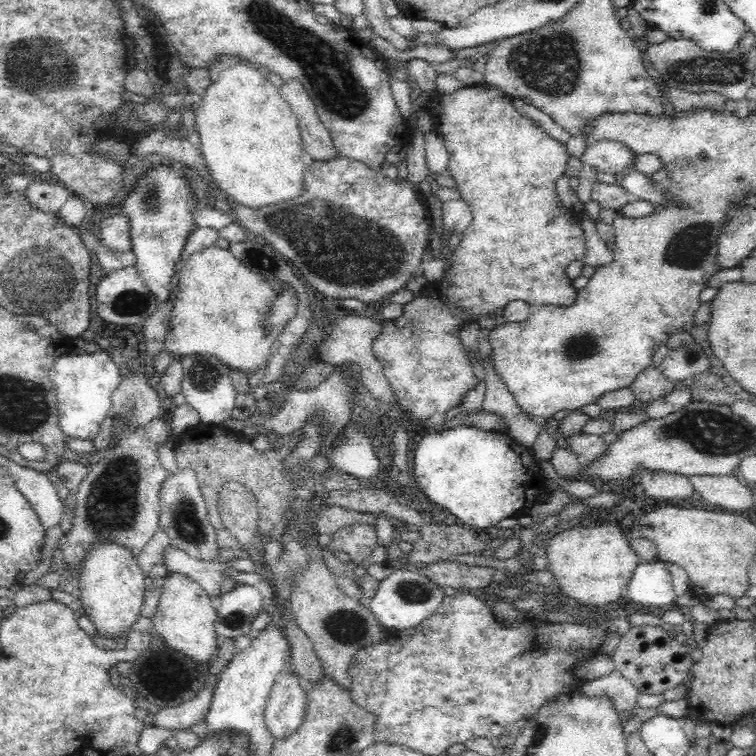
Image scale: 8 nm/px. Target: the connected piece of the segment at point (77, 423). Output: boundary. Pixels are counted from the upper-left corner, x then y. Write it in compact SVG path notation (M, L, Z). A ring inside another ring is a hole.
M105 350L80 352L60 356L52 366L49 378L57 394L61 432L72 438L93 441L98 437L102 422L112 414L112 394L123 380L118 366Z

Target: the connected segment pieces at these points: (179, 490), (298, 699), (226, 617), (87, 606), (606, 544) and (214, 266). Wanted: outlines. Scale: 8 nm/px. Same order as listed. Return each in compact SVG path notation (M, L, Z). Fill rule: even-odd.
M179 469L174 476L169 476L165 484L160 488L160 508L159 524L167 532L171 544L186 554L198 560L217 560L226 555L217 546L217 532L209 523L207 515L207 505L199 482L196 480L196 473L190 469Z
M283 672L265 706L265 723L273 738L290 736L304 722L307 685L294 672Z
M237 584L216 601L215 629L219 637L239 638L248 635L252 622L265 607L264 598L256 587Z
M100 541L85 556L79 574L81 603L96 629L95 635L104 639L127 639L132 626L141 617L146 592L145 578L136 557L123 545Z
M608 521L594 526L574 526L558 532L549 540L545 555L549 562L547 569L554 574L553 578L560 586L560 590L566 596L578 601L587 611L613 609L625 597L627 584L631 581L634 569L642 562L641 557L632 548L627 532L617 523Z
M212 245L185 257L181 271L176 298L165 340L165 351L172 354L210 355L228 368L256 371L264 368L270 358L274 343L284 327L297 313L297 292L285 283L282 294L278 293L276 283L249 271L228 249Z

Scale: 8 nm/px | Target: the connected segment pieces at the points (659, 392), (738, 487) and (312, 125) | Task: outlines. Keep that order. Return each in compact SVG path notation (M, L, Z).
M652 365L640 371L640 376L631 385L636 401L642 403L656 402L676 390L676 382L668 379L662 371Z
M732 475L693 476L690 481L693 490L710 504L726 510L748 510L754 506L752 487L742 484Z
M300 81L284 83L279 93L289 104L293 116L297 118L301 137L306 153L313 161L330 161L337 158L338 152L334 146L329 130L318 118L316 107L307 95Z

